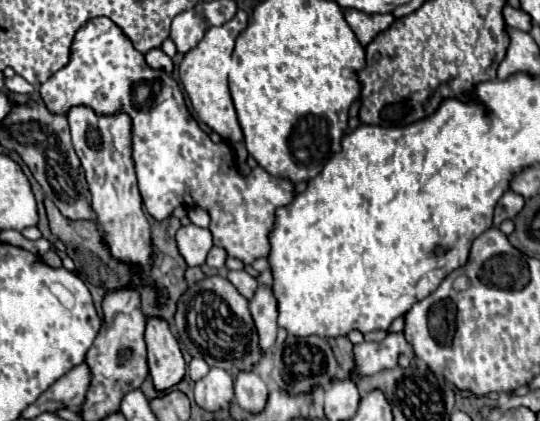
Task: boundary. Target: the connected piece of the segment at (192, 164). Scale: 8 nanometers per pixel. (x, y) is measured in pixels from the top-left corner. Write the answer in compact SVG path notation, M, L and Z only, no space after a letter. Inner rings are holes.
M108 17L90 19L84 27L80 27L80 31L76 31L70 47L70 61L40 85L40 95L48 111L54 115L68 115L72 107L84 105L96 111L96 115L126 113L132 119L132 159L136 181L144 207L154 219L168 219L180 205L186 209L200 207L210 215L210 233L214 245L226 249L228 257L236 257L242 263L252 263L254 259L268 255L268 233L274 225L276 209L294 199L292 181L274 177L262 167L254 167L250 175L242 177L234 159L228 159L226 145L212 143L192 119L178 83L168 73L148 67L144 55L132 47L124 31L120 31L120 27L116 27L116 23L112 23Z

